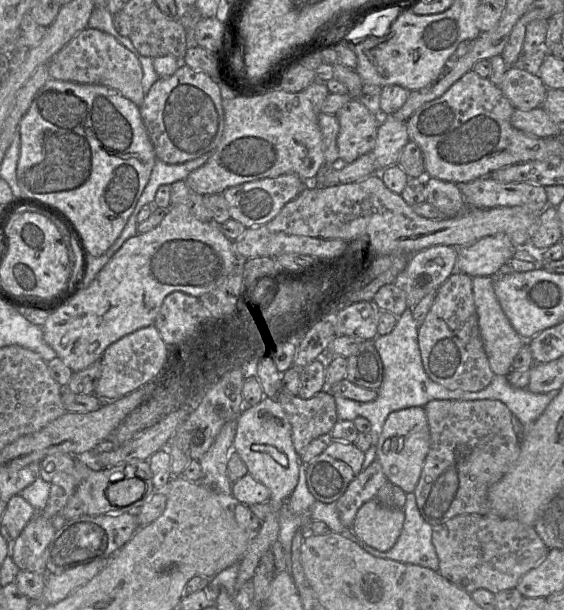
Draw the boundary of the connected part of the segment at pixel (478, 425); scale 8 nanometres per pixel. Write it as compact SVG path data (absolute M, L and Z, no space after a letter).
M432 400L423 408L430 431L430 446L413 492L421 516L431 526L463 514L489 516L488 490L502 479L520 454L520 440L513 426L513 414L497 400Z

